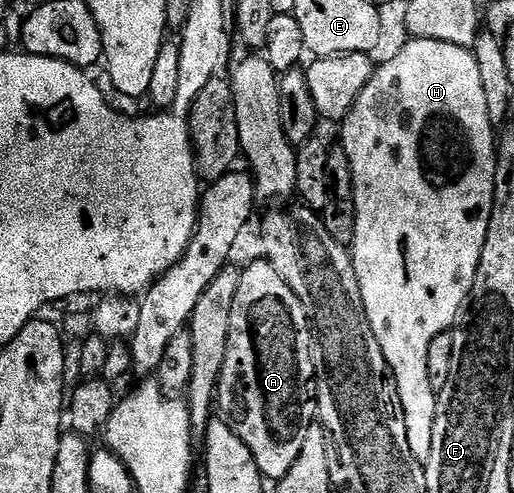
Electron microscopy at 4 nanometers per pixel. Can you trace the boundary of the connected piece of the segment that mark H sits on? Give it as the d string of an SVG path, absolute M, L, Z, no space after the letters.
M410 38L407 41L407 44L391 60L386 60L383 64L379 63L375 67L368 86L360 90L360 98L356 98L352 110L346 119L341 121L340 147L348 154L354 179L356 226L352 255L356 278L360 282L362 291L364 310L372 326L372 334L376 334L376 342L380 342L380 350L388 362L390 374L398 384L398 397L402 403L404 422L408 430L408 446L412 446L412 454L416 454L416 458L424 462L428 458L428 450L432 450L432 422L436 422L438 401L436 393L428 382L428 346L432 344L432 338L436 338L441 332L450 332L457 325L466 307L466 300L470 296L472 282L476 278L480 250L484 250L484 237L488 235L488 218L492 218L492 194L496 182L496 126L488 118L488 101L484 98L480 66L476 66L476 58L471 49L435 40Z

